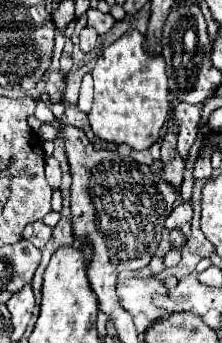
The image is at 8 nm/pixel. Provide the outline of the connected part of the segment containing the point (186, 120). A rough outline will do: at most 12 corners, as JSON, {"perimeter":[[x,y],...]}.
{"perimeter":[[177,102],[173,118],[179,122],[177,150],[187,158],[197,138],[203,104]]}

